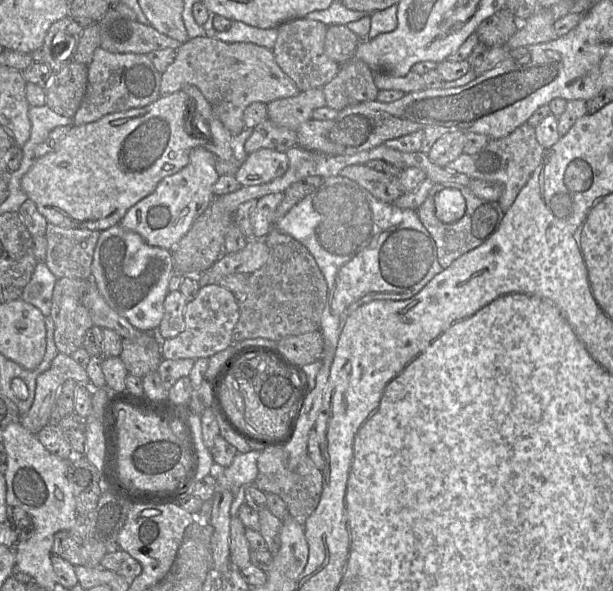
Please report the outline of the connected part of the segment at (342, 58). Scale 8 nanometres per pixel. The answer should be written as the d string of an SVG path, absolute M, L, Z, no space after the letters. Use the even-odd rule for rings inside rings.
M346 25L328 26L324 50L331 60L338 65L344 65L354 58L359 40L359 36Z

